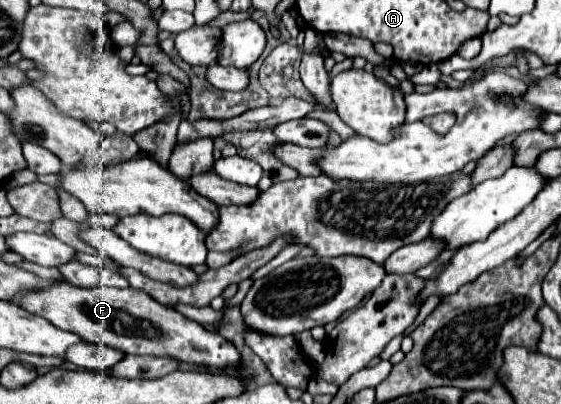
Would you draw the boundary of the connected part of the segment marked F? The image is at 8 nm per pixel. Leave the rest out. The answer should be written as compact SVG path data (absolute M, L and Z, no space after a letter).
M60 281L46 291L30 291L30 295L22 295L16 305L24 307L34 315L42 315L58 329L72 331L84 341L108 345L122 351L124 355L158 355L170 357L178 363L204 365L208 369L236 369L242 365L240 351L220 333L204 329L202 325L186 319L178 311L172 311L172 307L166 307L154 301L144 291L132 287L80 289L66 281Z

